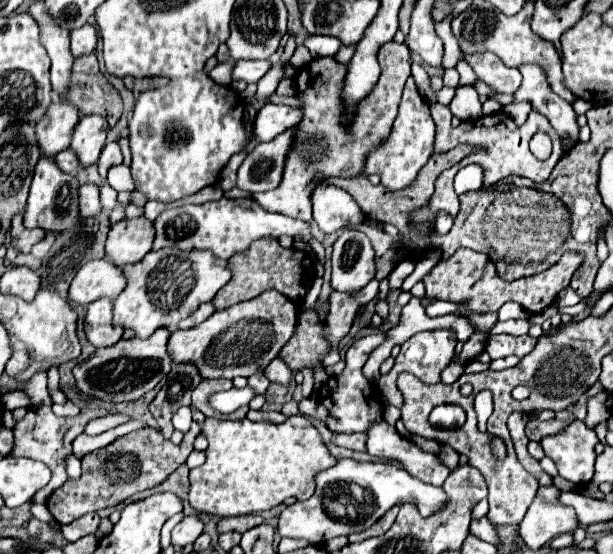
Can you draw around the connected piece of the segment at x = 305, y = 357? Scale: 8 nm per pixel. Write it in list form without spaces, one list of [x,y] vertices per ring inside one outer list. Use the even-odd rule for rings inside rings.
[[[307,308],[299,312],[299,326],[293,340],[281,348],[277,358],[281,358],[291,370],[313,370],[315,392],[319,392],[329,380],[329,374],[321,366],[321,356],[325,356],[327,350],[329,344],[325,344],[325,336],[321,336],[321,318],[315,308]]]

